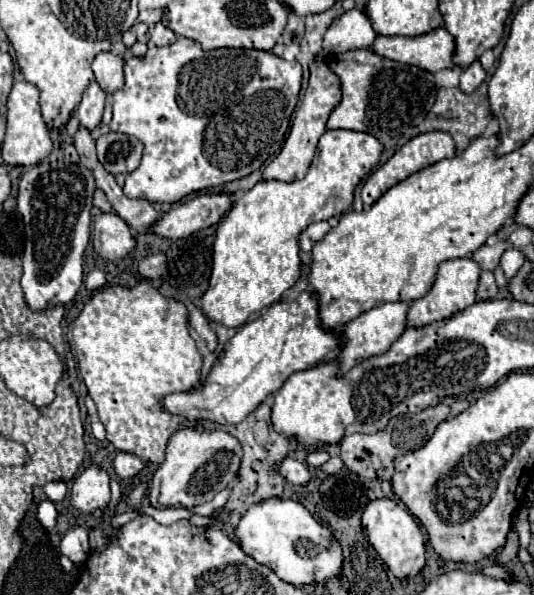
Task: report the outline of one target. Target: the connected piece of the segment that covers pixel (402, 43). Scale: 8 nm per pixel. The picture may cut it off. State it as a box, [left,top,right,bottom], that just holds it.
[370,27,454,73]

